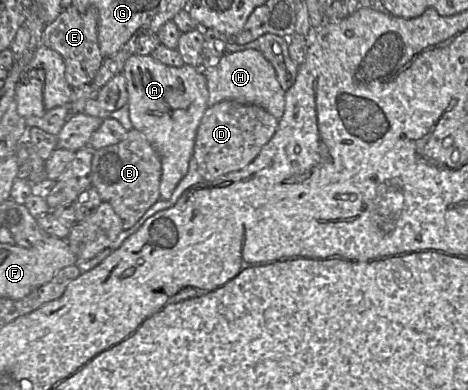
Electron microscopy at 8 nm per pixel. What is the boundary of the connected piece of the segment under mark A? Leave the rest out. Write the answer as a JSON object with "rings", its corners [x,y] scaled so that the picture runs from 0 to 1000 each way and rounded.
{"rings":[[[282,141],[263,172],[261,190],[269,203],[274,236],[271,272],[284,328],[299,336],[338,392],[344,410],[344,456],[340,513],[359,513],[378,472],[400,446],[406,408],[412,400],[417,354],[429,305],[444,277],[442,208],[429,174],[406,167],[370,172],[353,167],[323,141]]]}

